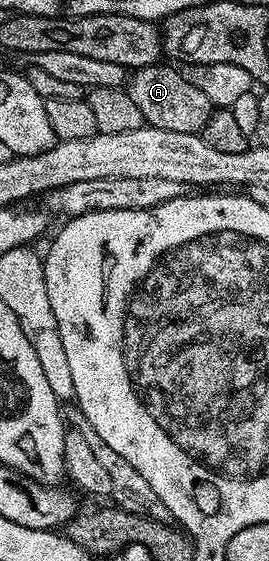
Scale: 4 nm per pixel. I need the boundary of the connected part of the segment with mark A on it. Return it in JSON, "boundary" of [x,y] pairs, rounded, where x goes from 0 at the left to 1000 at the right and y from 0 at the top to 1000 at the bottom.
{"boundary":[[[591,111],[502,123],[487,130],[491,152],[472,152],[468,162],[498,175],[513,196],[528,196],[539,223],[602,232],[647,232],[647,239],[755,237],[773,212],[788,209],[796,189],[736,153],[703,143],[680,127],[621,121],[621,112]]]}

